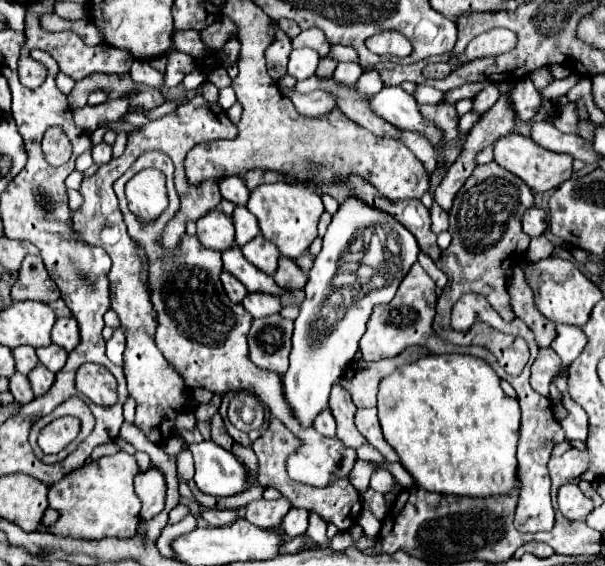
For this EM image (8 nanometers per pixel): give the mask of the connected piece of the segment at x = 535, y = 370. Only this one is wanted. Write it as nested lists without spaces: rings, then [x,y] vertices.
[[[544,348],[538,352],[536,362],[532,364],[532,376],[530,376],[530,384],[536,392],[540,392],[543,396],[550,399],[549,387],[552,384],[552,378],[558,374],[560,370],[560,358],[552,348]]]

